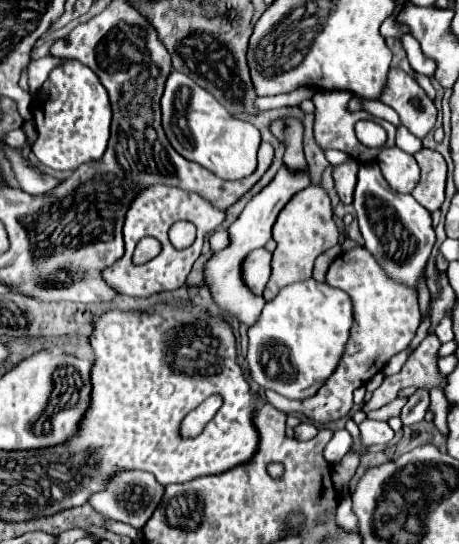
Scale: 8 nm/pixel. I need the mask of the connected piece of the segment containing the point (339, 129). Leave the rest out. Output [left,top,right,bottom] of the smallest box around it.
[313,91,395,163]

